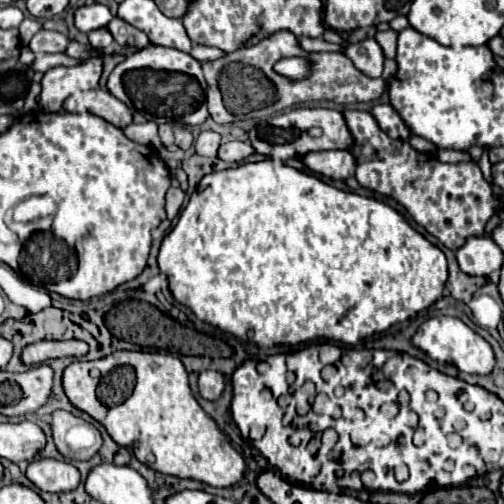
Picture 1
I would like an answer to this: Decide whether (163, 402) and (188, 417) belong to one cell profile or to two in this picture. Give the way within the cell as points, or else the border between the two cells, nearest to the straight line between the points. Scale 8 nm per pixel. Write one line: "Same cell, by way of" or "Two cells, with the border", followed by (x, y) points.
Same cell, by way of (172, 411)

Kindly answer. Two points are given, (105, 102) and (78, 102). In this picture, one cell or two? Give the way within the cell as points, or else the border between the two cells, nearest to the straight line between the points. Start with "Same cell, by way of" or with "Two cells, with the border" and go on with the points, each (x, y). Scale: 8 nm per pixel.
Same cell, by way of (91, 102)

